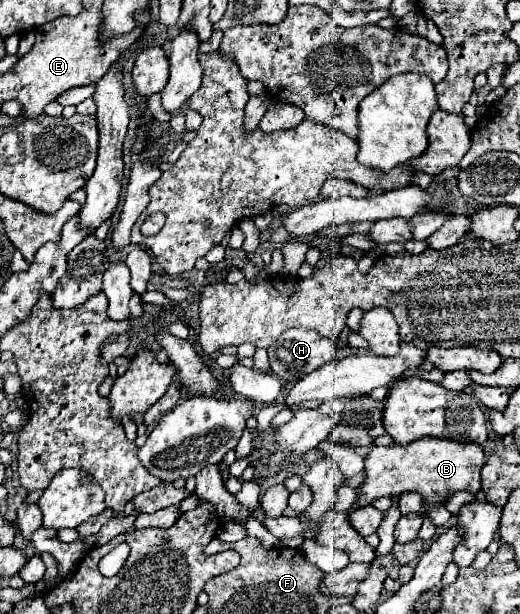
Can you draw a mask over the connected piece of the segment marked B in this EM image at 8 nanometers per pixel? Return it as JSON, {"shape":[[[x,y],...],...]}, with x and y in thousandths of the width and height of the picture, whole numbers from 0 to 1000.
{"shape":[[[804,713],[781,726],[719,726],[704,746],[704,785],[692,792],[696,811],[685,824],[708,824],[719,811],[804,801],[823,824],[850,821],[865,798],[896,798],[915,805],[923,798],[923,762],[931,756],[931,733],[919,723],[881,723],[850,713]]]}

